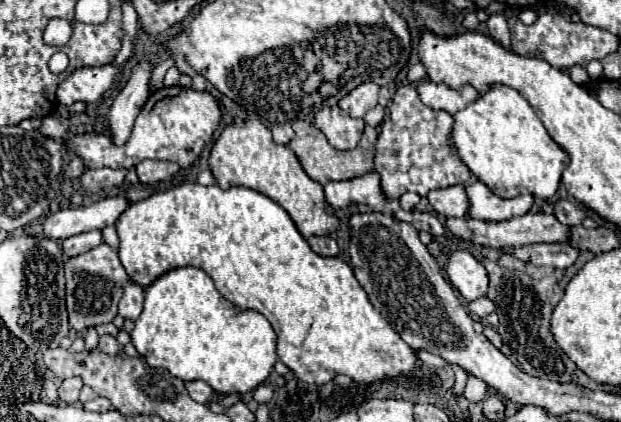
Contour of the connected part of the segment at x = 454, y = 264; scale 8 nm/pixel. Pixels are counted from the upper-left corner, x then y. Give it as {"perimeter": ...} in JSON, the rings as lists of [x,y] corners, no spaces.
{"perimeter":[[[458,250],[448,260],[448,278],[458,288],[458,292],[470,302],[484,298],[488,292],[486,268],[464,250]]]}

